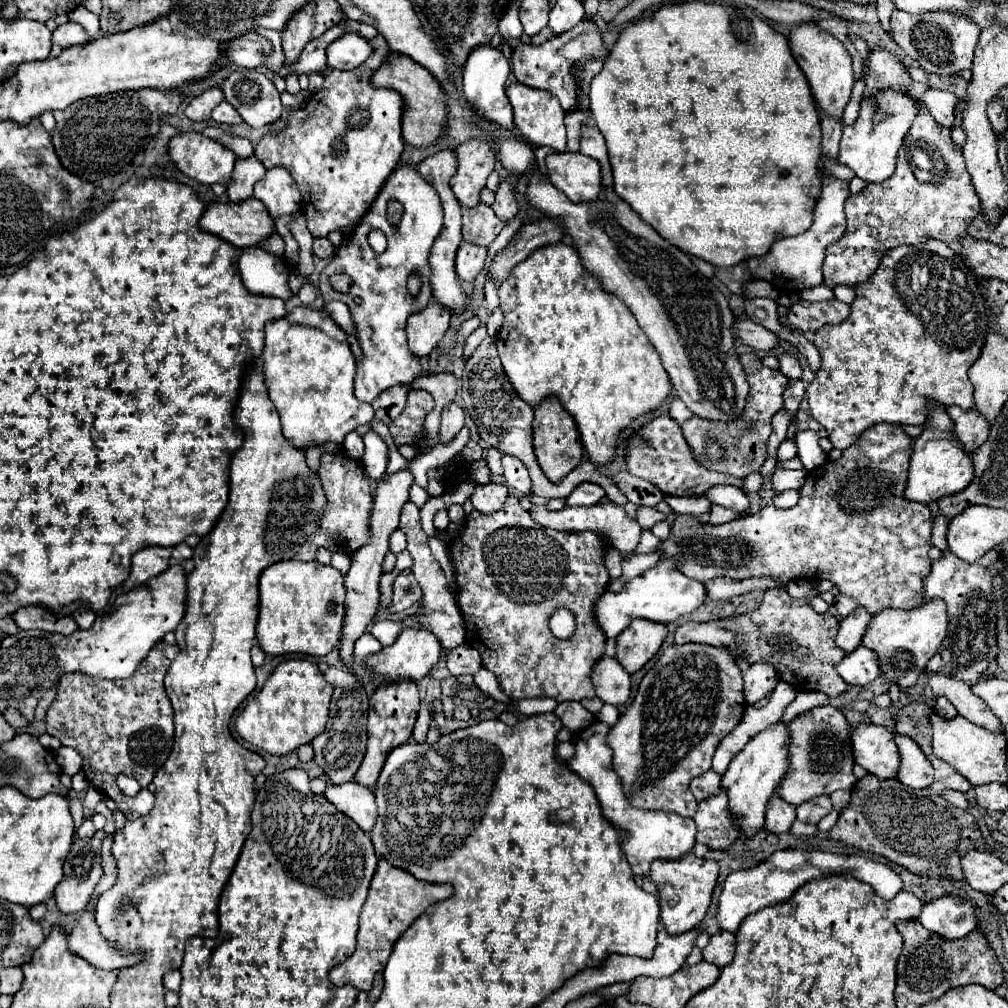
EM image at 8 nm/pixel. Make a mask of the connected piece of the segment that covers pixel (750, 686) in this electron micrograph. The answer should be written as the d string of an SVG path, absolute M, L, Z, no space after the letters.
M754 663L746 673L744 673L744 695L746 701L754 705L754 701L764 699L766 695L770 695L774 691L774 687L780 681L780 675L776 669L772 669L774 665L770 663Z

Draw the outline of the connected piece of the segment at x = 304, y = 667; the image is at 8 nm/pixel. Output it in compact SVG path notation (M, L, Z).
M306 659L284 661L266 679L256 699L252 699L236 717L234 729L244 741L256 745L270 755L292 753L324 731L332 691L334 689L326 683L324 675L314 663Z

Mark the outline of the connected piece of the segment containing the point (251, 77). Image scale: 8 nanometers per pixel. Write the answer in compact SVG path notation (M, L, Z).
M236 69L224 79L222 91L226 101L250 127L270 125L282 115L280 93L274 83L254 69Z

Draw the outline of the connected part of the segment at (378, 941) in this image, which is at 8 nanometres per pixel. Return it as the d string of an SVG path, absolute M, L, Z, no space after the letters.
M386 861L378 863L376 875L370 885L370 893L366 899L366 905L360 915L360 929L358 929L358 945L352 957L348 957L344 963L336 965L330 971L330 981L336 987L352 985L358 991L370 991L374 975L386 967L386 961L394 949L394 943L398 937L434 903L444 901L452 897L454 889L452 885L434 885L426 881L414 879L410 873L400 871L396 867L390 867Z

